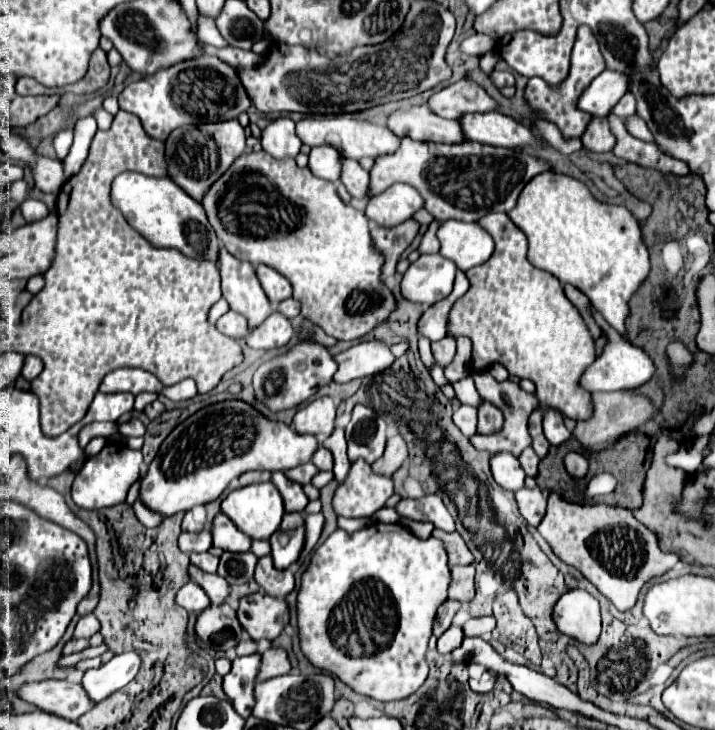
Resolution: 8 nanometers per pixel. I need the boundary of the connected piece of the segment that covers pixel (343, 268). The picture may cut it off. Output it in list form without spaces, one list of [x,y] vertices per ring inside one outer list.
[[[264,150],[242,154],[206,190],[200,204],[224,248],[234,258],[250,264],[266,264],[288,278],[292,284],[292,298],[302,306],[300,314],[320,326],[328,336],[336,340],[360,338],[394,312],[394,296],[386,284],[380,282],[384,258],[372,246],[368,218],[364,212],[344,204],[332,182],[314,176],[310,168],[298,168],[296,160],[272,160]]]

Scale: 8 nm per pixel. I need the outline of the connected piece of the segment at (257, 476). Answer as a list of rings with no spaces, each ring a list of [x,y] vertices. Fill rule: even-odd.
[[[244,472],[240,476],[240,484],[248,486],[248,484],[256,484],[256,482],[268,482],[270,480],[270,472]]]

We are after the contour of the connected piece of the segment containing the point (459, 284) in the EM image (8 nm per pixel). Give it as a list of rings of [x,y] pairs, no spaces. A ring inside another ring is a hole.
[[[458,270],[458,272],[456,272],[456,288],[454,288],[444,300],[440,300],[440,302],[432,304],[428,310],[424,310],[424,314],[420,316],[420,320],[418,320],[418,324],[416,324],[418,336],[428,338],[430,342],[442,340],[442,338],[446,336],[446,326],[444,326],[444,322],[446,322],[448,310],[452,308],[452,304],[454,304],[460,296],[466,294],[468,286],[470,286],[470,284],[468,284],[466,274],[464,274],[462,270]]]

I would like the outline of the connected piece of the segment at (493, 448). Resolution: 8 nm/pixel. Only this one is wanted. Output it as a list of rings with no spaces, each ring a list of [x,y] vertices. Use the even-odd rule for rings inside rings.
[[[474,372],[472,374],[474,378],[474,384],[476,384],[476,390],[480,394],[482,400],[488,400],[492,402],[496,408],[502,410],[504,414],[504,426],[502,426],[502,432],[494,432],[494,434],[474,434],[470,438],[472,446],[476,450],[486,450],[490,454],[498,454],[498,452],[510,452],[514,456],[518,456],[524,448],[528,448],[532,444],[532,438],[528,434],[528,416],[530,412],[538,406],[538,398],[530,392],[524,392],[518,384],[506,380],[506,382],[496,382],[490,372]]]

